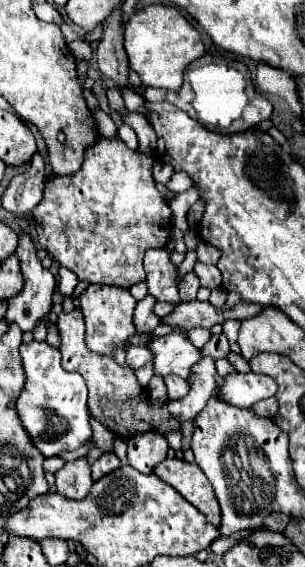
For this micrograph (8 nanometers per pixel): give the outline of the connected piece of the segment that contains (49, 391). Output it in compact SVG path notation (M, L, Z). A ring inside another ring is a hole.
M30 342L20 346L22 366L26 374L24 388L16 400L16 414L28 432L32 444L44 456L58 456L64 450L76 450L90 436L86 384L76 372L66 372L60 366L60 352L46 342Z

